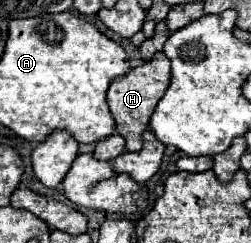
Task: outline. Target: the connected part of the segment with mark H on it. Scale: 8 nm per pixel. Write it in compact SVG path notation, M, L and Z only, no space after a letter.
M156 53L144 65L132 69L128 75L118 77L116 81L110 83L110 89L108 89L110 113L116 119L116 133L126 139L128 151L142 149L142 133L148 129L150 115L152 115L156 103L166 93L168 85L170 85L170 59L164 53Z

